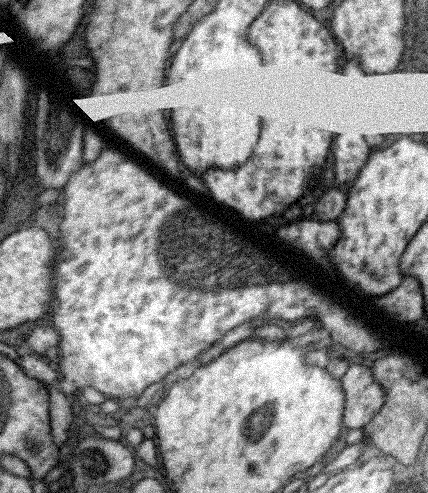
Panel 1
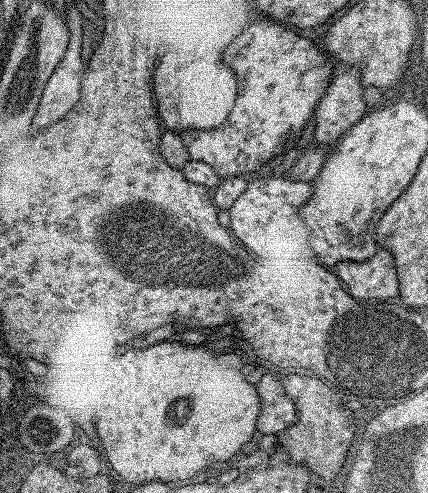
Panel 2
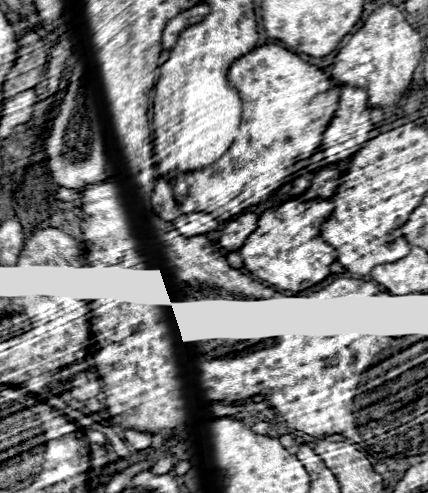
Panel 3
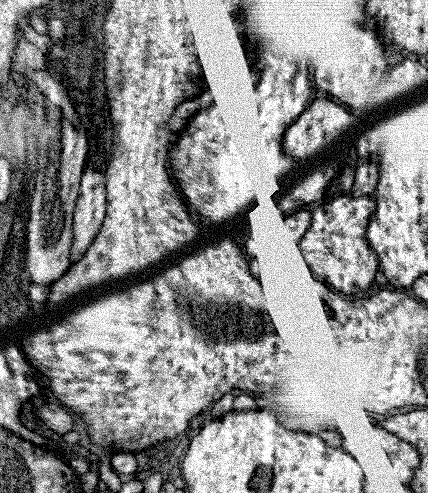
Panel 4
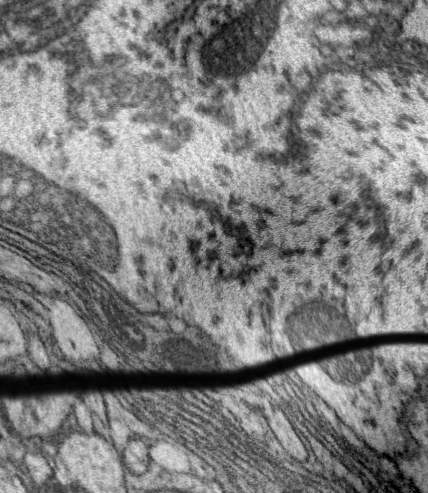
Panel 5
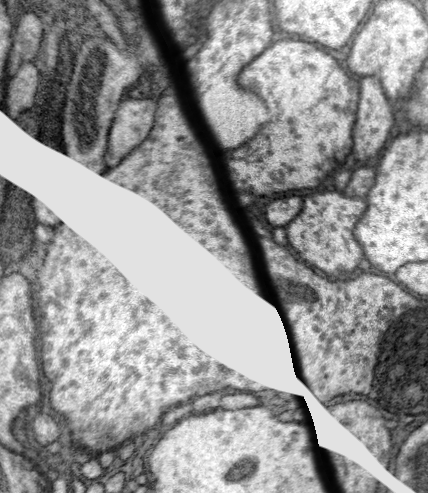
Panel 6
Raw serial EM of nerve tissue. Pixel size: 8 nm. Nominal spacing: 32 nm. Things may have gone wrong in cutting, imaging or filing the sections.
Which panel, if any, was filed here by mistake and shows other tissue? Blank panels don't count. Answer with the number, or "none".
5

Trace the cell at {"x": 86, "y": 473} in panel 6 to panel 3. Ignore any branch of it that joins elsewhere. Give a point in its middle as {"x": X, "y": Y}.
{"x": 136, "y": 440}

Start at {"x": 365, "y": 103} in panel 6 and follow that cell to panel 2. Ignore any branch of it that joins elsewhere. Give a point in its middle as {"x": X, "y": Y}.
{"x": 340, "y": 110}

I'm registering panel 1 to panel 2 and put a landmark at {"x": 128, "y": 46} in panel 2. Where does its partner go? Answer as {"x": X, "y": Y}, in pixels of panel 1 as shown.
{"x": 129, "y": 67}

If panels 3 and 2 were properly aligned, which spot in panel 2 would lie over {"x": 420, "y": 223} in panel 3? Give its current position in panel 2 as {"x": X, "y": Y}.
{"x": 394, "y": 221}

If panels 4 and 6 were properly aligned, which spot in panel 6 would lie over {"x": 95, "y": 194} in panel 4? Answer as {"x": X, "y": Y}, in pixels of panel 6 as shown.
{"x": 137, "y": 119}

